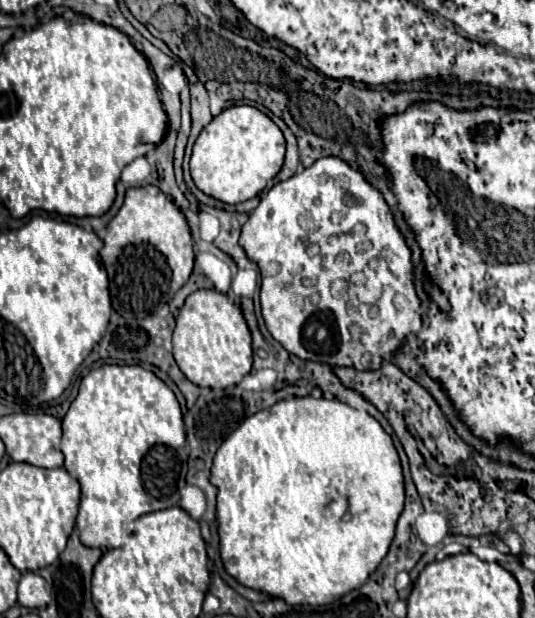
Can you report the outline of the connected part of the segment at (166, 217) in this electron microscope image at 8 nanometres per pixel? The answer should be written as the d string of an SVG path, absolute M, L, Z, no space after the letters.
M154 185L130 187L124 197L124 205L108 223L108 235L104 237L104 247L100 249L102 263L108 271L110 279L110 297L112 307L122 317L142 319L156 311L160 303L168 303L174 293L188 281L194 267L194 241L190 233L190 225L184 213Z

